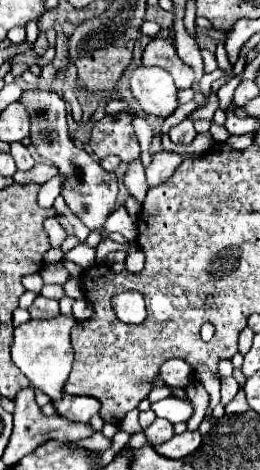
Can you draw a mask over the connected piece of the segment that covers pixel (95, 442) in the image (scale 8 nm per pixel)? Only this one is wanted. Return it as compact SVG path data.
M97 431L91 439L85 439L85 441L79 441L79 443L71 443L73 447L85 447L85 449L91 449L91 451L105 451L111 447L111 439L107 439L101 431Z

